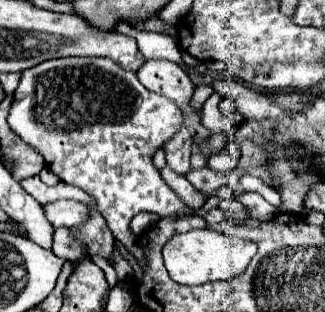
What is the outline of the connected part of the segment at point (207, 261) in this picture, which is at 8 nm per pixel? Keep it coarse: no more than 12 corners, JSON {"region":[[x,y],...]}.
{"region":[[216,231],[174,235],[162,249],[172,281],[232,281],[256,245]]}

